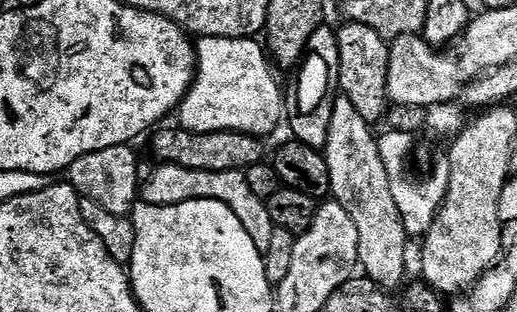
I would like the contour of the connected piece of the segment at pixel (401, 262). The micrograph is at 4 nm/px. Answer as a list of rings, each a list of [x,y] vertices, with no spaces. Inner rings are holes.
[[[343,95],[337,96],[332,105],[330,130],[323,154],[327,159],[327,170],[330,171],[331,196],[342,207],[346,207],[346,215],[354,219],[354,227],[358,227],[359,268],[366,276],[388,291],[404,281],[404,268],[408,265],[408,244],[410,238],[402,223],[402,215],[398,215],[398,203],[394,203],[394,194],[390,190],[388,174],[382,158],[380,158],[377,136],[372,135],[371,124],[355,110],[353,103]]]

